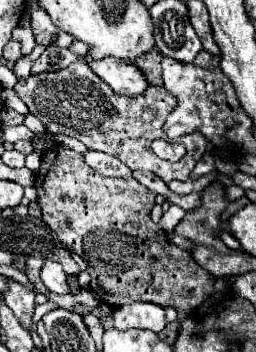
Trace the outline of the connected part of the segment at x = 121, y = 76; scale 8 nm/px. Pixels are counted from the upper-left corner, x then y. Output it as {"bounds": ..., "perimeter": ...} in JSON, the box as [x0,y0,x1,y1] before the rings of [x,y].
{"bounds":[91,58,149,96],"perimeter":[[[101,58],[91,60],[91,70],[105,80],[117,94],[125,96],[137,96],[143,94],[143,90],[149,86],[141,70],[131,62],[117,62],[117,58]]]}

